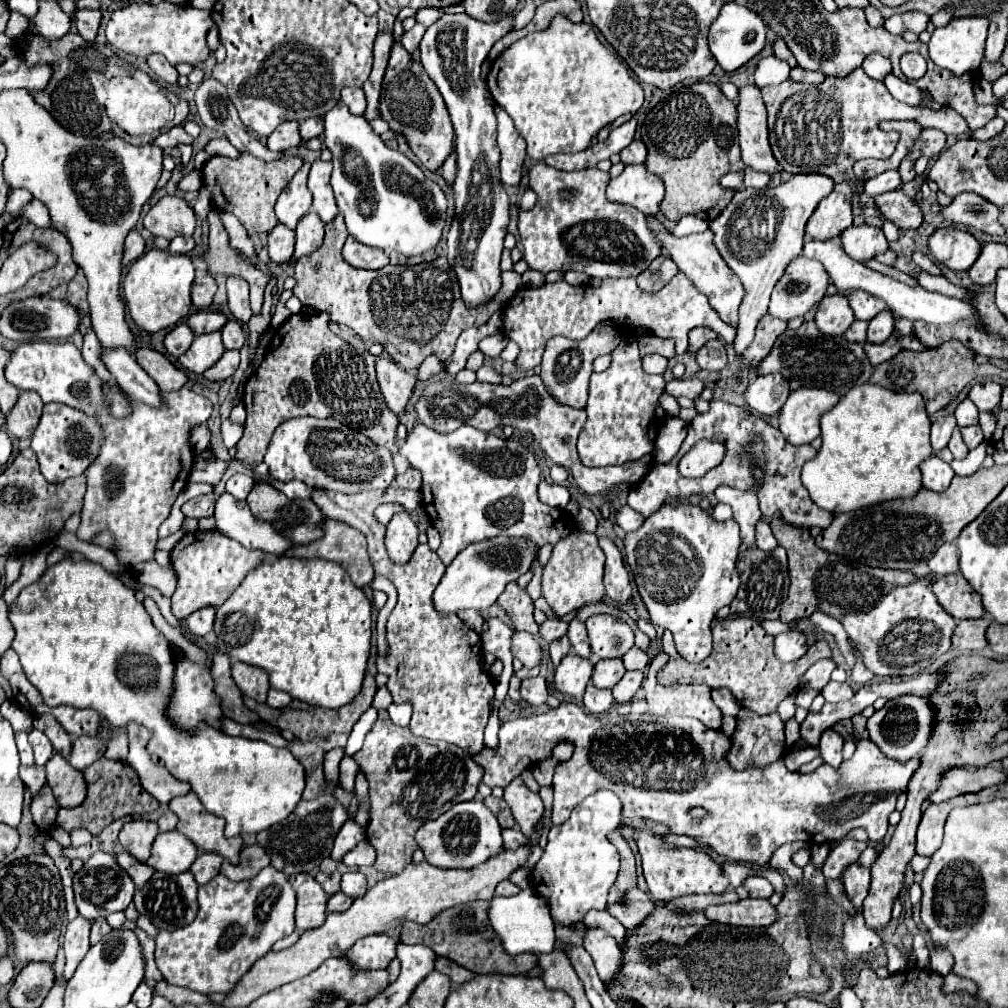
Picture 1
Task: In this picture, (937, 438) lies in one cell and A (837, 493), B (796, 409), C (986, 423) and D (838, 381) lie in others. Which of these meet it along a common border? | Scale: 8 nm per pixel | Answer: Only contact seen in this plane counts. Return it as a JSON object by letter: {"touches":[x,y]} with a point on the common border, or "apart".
{"A":{"touches":[929,438]},"B":"apart","C":"apart","D":"apart"}

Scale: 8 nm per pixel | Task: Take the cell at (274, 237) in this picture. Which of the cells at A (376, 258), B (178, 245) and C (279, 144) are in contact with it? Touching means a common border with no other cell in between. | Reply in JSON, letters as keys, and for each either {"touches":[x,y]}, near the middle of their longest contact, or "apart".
{"A":"apart","B":"apart","C":"apart"}

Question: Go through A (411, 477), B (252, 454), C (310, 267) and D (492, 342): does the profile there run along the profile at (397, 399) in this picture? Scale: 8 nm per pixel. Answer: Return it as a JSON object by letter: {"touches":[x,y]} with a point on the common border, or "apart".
{"A":"apart","B":{"touches":[381,392]},"C":{"touches":[403,368]},"D":"apart"}

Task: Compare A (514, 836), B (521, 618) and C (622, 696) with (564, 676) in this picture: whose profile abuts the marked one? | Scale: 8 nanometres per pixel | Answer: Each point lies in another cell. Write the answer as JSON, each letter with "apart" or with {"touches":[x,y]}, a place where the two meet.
{"A":"apart","B":"apart","C":"apart"}

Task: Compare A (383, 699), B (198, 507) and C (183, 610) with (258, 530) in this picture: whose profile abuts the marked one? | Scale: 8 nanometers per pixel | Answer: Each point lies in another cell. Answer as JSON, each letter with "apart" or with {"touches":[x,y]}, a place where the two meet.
{"A":"apart","B":{"touches":[213,507]},"C":{"touches":[241,542]}}

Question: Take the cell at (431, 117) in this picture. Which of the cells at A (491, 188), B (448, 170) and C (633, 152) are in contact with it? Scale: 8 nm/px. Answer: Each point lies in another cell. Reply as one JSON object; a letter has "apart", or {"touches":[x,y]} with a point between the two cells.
{"A":{"touches":[443,99]},"B":{"touches":[445,159]},"C":"apart"}

